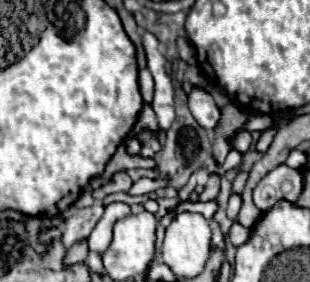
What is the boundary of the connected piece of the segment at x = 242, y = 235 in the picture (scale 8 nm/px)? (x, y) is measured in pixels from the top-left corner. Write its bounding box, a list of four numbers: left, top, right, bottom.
[228,222,250,246]

